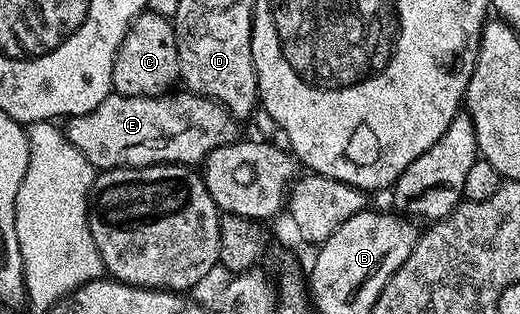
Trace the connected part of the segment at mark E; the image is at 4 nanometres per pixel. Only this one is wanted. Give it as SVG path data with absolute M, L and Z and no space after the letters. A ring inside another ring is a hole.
M111 93L94 111L72 116L63 127L64 138L75 145L94 169L152 167L155 163L197 165L223 145L238 138L238 120L222 103L206 95L152 95L127 97Z

